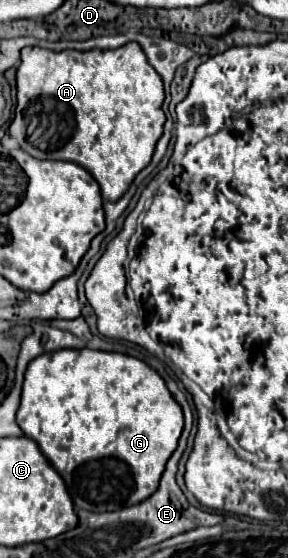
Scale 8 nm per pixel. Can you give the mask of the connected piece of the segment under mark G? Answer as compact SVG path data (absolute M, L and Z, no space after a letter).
M83 348L83 350L57 350L57 352L49 352L49 354L43 354L43 356L31 360L31 364L27 366L27 372L25 372L25 380L23 380L21 406L17 410L17 424L27 438L31 438L39 444L41 452L49 458L53 468L61 474L61 478L65 480L67 490L73 498L73 504L77 508L83 508L89 512L111 512L111 510L119 510L125 506L135 506L143 500L147 500L157 490L165 464L171 458L171 454L175 452L177 440L181 436L183 412L181 412L181 406L171 396L171 392L167 390L163 378L145 362L131 358L127 354L119 354L119 352L101 352L101 350Z

